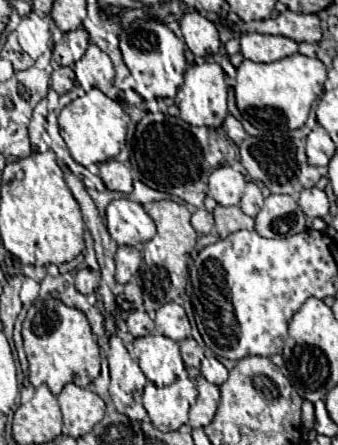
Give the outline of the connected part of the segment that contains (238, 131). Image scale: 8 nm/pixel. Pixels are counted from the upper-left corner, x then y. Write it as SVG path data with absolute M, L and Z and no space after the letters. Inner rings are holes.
M228 114L228 116L226 116L226 120L224 120L224 130L226 130L228 138L230 138L230 140L234 140L236 144L240 144L240 142L242 142L242 138L246 136L246 132L244 132L242 124L240 124L232 114Z

